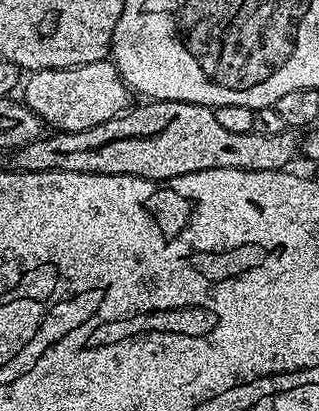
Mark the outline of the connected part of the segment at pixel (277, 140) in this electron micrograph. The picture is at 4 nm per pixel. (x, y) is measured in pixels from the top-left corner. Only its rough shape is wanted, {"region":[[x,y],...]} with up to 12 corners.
{"region":[[156,100],[16,151],[21,172],[165,182],[284,170],[303,146]]}

